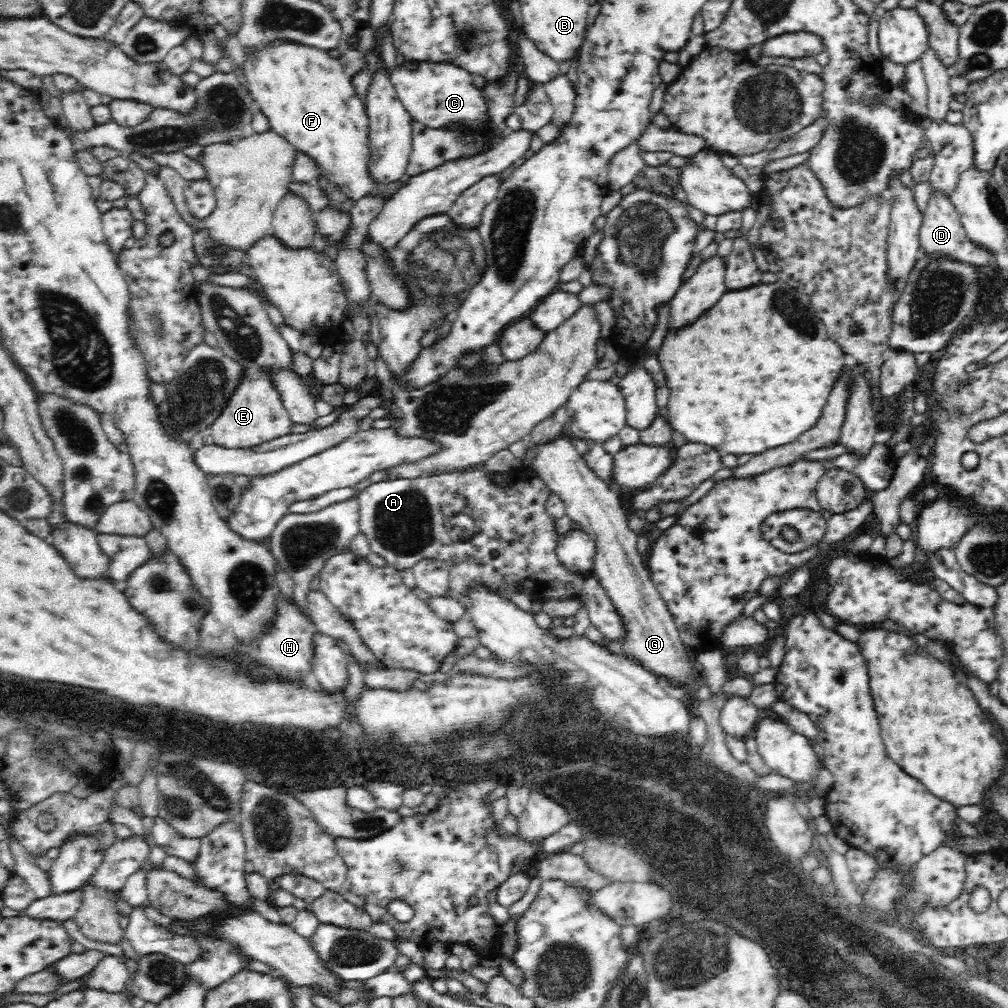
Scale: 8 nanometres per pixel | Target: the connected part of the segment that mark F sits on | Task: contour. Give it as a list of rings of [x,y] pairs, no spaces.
[[[274,41],[265,49],[246,55],[243,65],[247,82],[246,90],[269,120],[271,131],[282,136],[296,152],[302,152],[314,159],[321,176],[330,185],[340,189],[354,204],[362,198],[383,198],[390,202],[408,176],[394,182],[378,182],[370,174],[369,164],[373,157],[370,147],[370,123],[365,99],[354,89],[352,78],[348,77],[338,59],[327,51],[313,46],[299,45],[290,41]]]

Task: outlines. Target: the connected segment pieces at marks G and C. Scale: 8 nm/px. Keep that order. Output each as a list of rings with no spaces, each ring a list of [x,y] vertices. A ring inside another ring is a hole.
[[[564,430],[548,442],[532,444],[532,447],[536,446],[536,458],[530,471],[562,499],[568,519],[579,524],[580,529],[595,540],[597,550],[591,575],[612,599],[616,611],[622,615],[627,630],[621,642],[623,650],[658,678],[664,676],[676,681],[678,685],[688,687],[700,684],[700,678],[684,678],[686,674],[692,674],[692,667],[684,657],[683,640],[666,601],[651,580],[649,568],[643,563],[642,542],[628,527],[628,513],[621,507],[620,492],[613,491],[610,484],[604,482],[587,465],[583,455],[572,446],[572,439]]]
[[[406,61],[394,70],[384,67],[383,71],[394,84],[398,99],[414,121],[440,130],[473,132],[485,138],[483,153],[496,148],[496,144],[504,140],[503,133],[494,131],[492,127],[488,103],[481,90],[473,84],[474,76],[463,68],[431,61]]]

